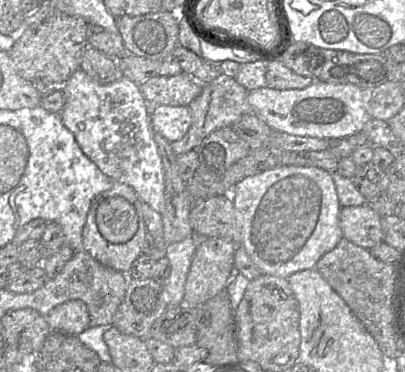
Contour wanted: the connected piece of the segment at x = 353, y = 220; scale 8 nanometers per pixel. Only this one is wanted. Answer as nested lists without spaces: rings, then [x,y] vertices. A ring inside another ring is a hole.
[[[368,204],[341,207],[340,227],[344,238],[368,250],[383,242],[381,216]]]

